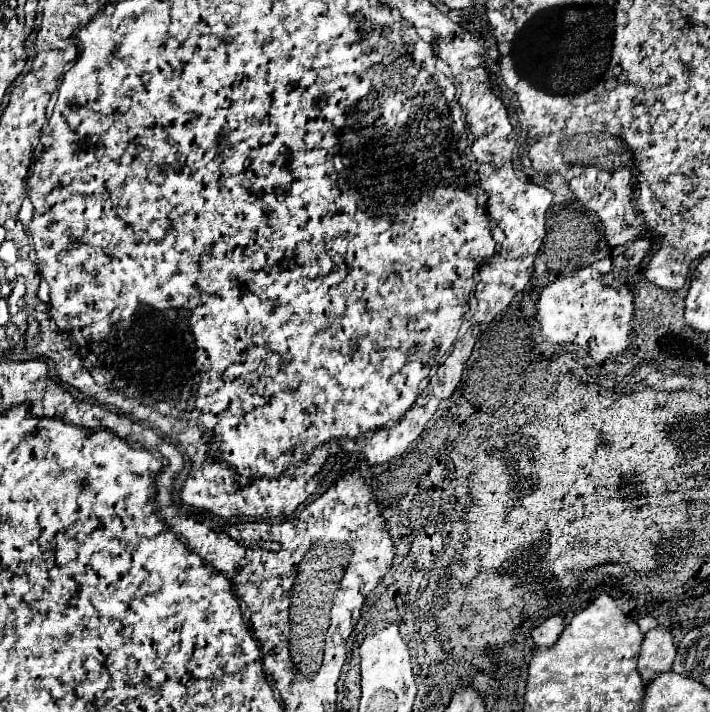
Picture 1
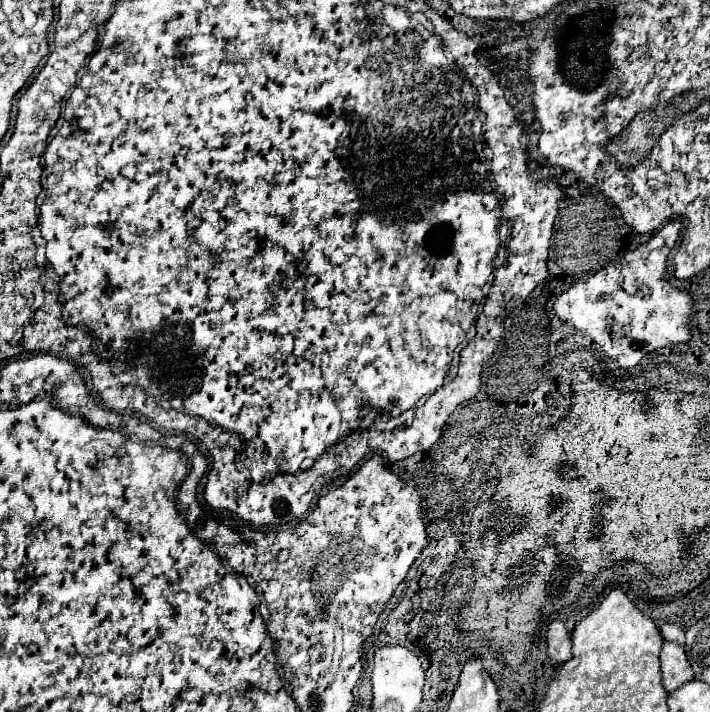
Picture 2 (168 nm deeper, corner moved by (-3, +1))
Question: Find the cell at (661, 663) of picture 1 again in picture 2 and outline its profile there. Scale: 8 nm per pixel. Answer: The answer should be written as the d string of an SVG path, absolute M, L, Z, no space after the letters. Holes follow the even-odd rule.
M664 641L662 653L660 653L660 663L662 663L662 677L664 677L664 687L668 693L680 689L688 681L694 679L694 671L686 659L686 653L680 643L670 643Z

